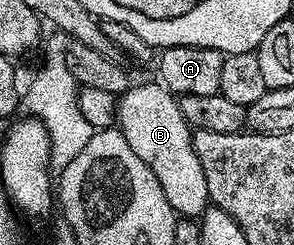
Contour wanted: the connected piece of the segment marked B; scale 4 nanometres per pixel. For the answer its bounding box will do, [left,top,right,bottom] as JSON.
[116,83,209,219]

